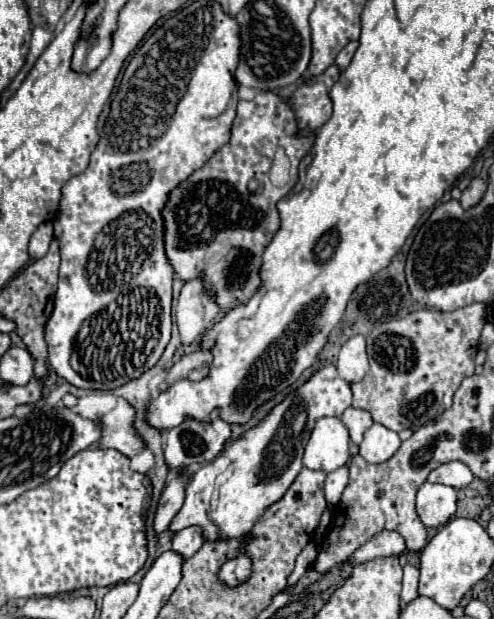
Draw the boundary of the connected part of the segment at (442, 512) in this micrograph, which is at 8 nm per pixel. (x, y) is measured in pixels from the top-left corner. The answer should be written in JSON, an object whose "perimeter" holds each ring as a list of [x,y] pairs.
{"perimeter":[[[425,482],[417,492],[417,514],[427,528],[445,524],[455,514],[457,490],[443,484]]]}

